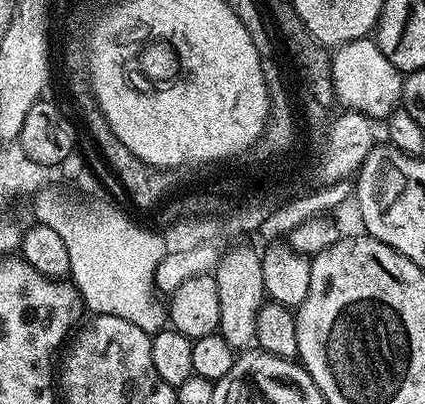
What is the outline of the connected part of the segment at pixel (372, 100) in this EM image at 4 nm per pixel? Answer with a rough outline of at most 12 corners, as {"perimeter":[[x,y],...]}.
{"perimeter":[[370,37],[337,46],[330,67],[343,110],[385,119],[403,74]]}

